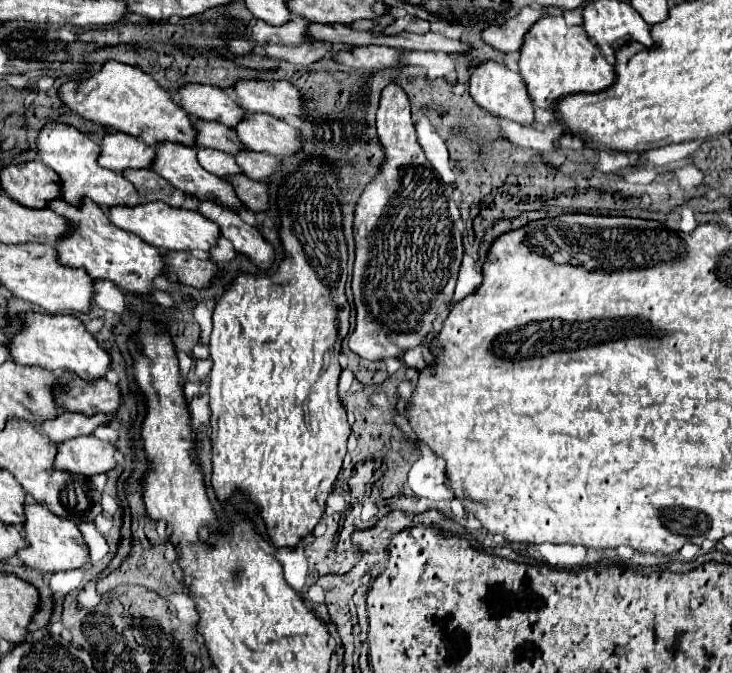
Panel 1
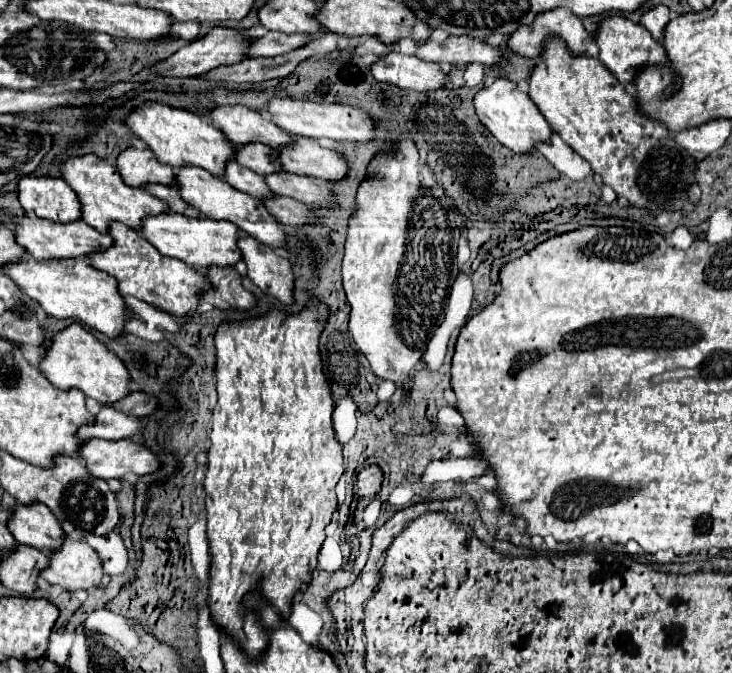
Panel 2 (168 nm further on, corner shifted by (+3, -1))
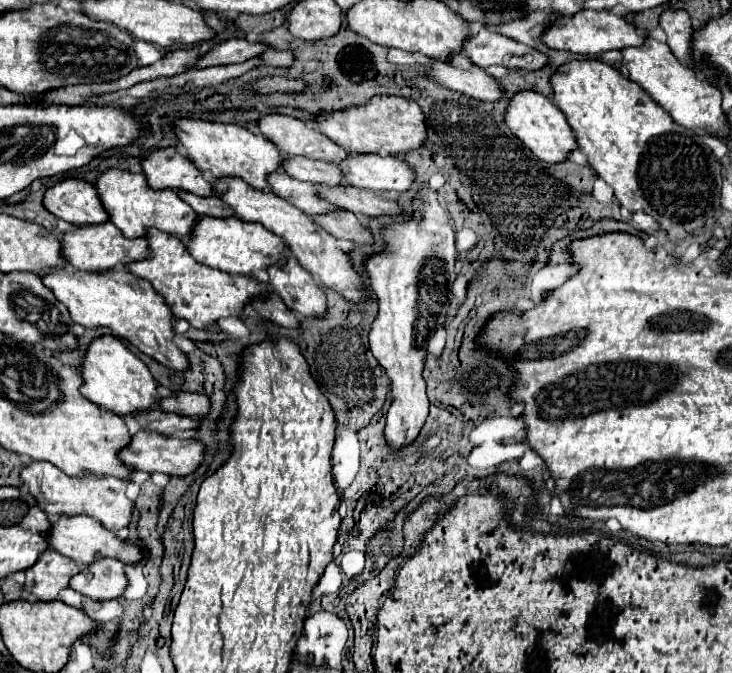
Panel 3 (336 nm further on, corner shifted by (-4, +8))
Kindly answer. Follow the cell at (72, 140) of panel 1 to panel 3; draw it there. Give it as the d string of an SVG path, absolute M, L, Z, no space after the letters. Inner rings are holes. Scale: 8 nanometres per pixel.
M108 168L96 178L96 190L102 200L104 210L108 212L108 220L122 230L126 238L138 238L144 236L146 228L158 228L170 234L188 236L192 230L192 224L196 222L196 214L188 204L174 192L174 190L154 190L148 186L144 174L134 174L128 170Z

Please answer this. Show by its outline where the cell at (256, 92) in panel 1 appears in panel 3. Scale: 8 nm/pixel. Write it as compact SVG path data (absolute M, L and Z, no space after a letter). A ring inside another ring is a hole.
M372 96L366 104L350 106L336 112L322 110L314 116L310 124L348 152L386 150L388 154L398 154L398 152L404 154L426 140L424 114L420 106L416 102L396 98L396 96Z

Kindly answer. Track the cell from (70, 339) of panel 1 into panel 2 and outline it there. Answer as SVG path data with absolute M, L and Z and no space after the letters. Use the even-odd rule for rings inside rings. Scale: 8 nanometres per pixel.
M73 323L71 327L67 327L65 331L57 333L53 339L53 345L49 349L49 353L43 357L39 369L47 375L47 379L63 389L81 389L87 397L95 399L101 405L111 405L121 401L121 397L129 395L129 381L131 375L125 369L123 361L111 353L101 341L97 341L95 335L91 335L83 325Z

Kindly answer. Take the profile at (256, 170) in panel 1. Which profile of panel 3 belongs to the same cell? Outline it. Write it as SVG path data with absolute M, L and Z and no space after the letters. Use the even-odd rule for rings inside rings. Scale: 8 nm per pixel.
M316 184L318 196L322 200L328 200L330 204L350 210L354 214L366 214L366 216L380 216L380 214L398 214L402 208L394 200L384 200L372 190L356 188L356 186L332 186L326 188L324 184Z

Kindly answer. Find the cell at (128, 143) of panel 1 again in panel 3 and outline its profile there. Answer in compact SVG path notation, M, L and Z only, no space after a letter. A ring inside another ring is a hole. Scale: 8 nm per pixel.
M160 148L142 160L142 172L152 188L184 188L188 192L212 194L210 180L176 148Z

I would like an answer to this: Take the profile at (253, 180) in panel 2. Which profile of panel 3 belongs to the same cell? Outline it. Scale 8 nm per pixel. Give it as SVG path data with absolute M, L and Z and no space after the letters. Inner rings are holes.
M272 172L268 176L268 186L272 188L272 192L276 196L284 198L286 202L294 204L296 208L300 208L306 214L320 214L320 212L328 212L328 210L338 208L338 206L328 204L326 200L320 200L316 196L314 184L294 180L286 172Z

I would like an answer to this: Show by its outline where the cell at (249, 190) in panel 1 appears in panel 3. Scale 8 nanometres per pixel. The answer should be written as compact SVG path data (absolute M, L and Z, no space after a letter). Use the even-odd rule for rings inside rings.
M330 210L326 214L310 216L320 228L330 232L334 238L344 238L354 244L372 242L372 234L358 222L358 218L348 210Z

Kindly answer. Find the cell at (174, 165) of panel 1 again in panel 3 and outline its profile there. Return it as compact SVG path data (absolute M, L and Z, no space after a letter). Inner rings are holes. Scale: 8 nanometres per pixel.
M228 176L228 178L218 178L218 182L224 182L228 186L228 190L218 192L216 188L212 188L212 194L216 194L226 206L230 206L238 218L248 220L248 222L260 222L264 228L268 228L270 232L280 236L286 242L286 246L290 248L290 254L312 276L316 276L324 286L344 294L352 302L364 302L366 300L364 284L362 284L360 276L352 270L352 264L350 264L346 252L342 252L336 246L336 240L328 232L318 228L312 222L310 216L306 216L302 210L298 210L296 206L288 204L286 200L282 200L280 196L276 196L272 192L262 192L262 190L256 190L256 188L244 184L244 180L240 180L240 178Z

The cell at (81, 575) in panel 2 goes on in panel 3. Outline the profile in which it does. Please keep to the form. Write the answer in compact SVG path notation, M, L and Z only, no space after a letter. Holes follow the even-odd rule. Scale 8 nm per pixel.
M96 556L92 564L84 566L70 578L70 588L92 600L120 598L126 588L124 564L114 558Z

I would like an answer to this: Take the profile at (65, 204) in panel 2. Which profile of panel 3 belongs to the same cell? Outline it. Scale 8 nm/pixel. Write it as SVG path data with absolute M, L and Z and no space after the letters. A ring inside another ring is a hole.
M66 178L46 188L44 192L44 208L52 212L56 218L62 218L76 226L100 224L106 222L104 210L100 208L100 198L96 196L96 188L78 178Z

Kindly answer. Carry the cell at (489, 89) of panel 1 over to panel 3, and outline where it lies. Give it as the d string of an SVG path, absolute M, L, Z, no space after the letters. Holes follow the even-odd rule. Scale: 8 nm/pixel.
M518 90L510 98L510 102L504 110L504 124L526 148L530 148L534 152L536 158L550 162L550 164L566 160L566 154L576 148L576 140L574 140L572 128L566 122L566 116L554 106L554 102L550 98L546 98L540 92Z

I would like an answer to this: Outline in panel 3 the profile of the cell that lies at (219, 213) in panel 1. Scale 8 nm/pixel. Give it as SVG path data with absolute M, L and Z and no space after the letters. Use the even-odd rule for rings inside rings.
M294 256L286 264L272 264L268 268L270 288L284 300L284 304L304 316L322 316L326 312L326 296L320 284L304 270Z

